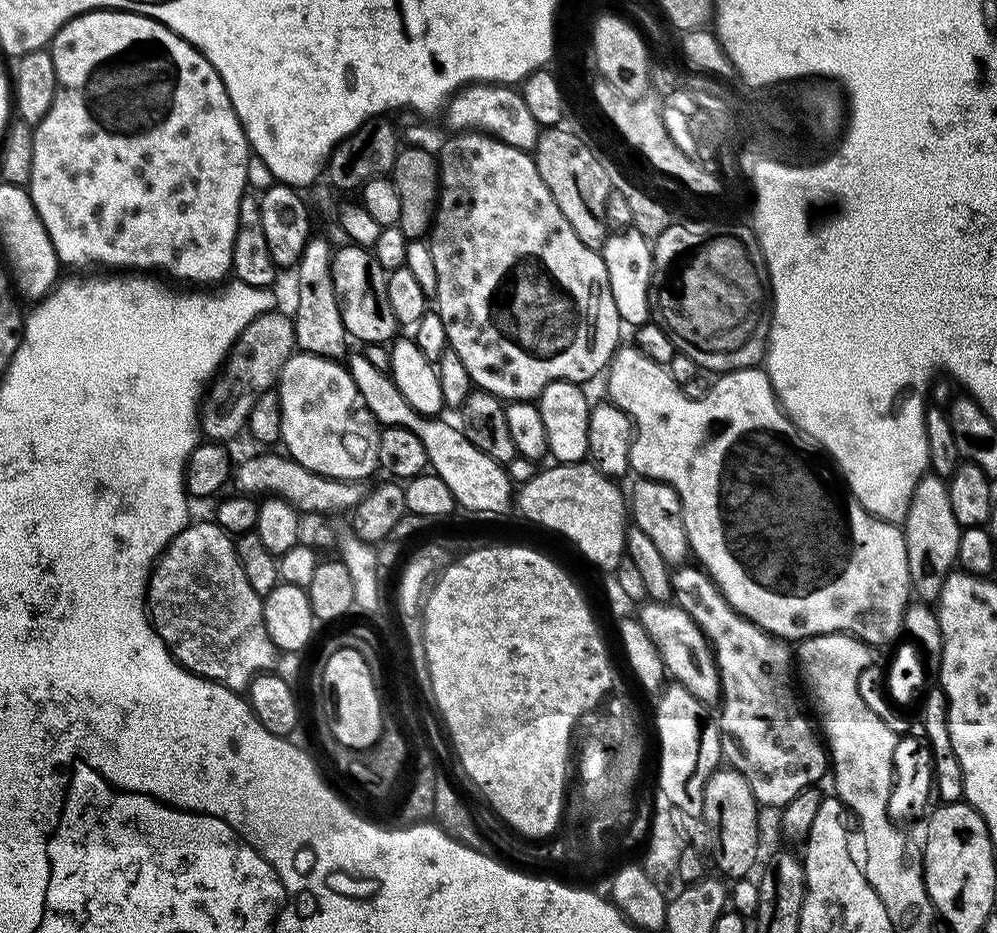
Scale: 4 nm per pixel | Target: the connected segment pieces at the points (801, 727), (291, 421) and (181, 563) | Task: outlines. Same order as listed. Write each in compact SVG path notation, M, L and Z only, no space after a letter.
M680 566L672 574L672 600L686 609L690 618L698 622L704 637L716 653L716 665L720 671L720 699L718 723L720 725L720 751L723 759L736 771L741 772L754 790L756 803L768 810L779 810L789 804L802 790L819 785L824 772L829 771L830 756L810 721L804 717L804 708L796 697L792 685L794 676L794 652L789 641L772 636L766 630L738 614L726 602L718 586L708 573L699 566Z
M297 351L280 371L278 381L280 405L282 406L282 434L280 435L287 455L306 466L311 472L329 476L335 480L367 481L372 471L377 471L380 462L380 433L376 419L370 414L354 378L340 360L328 360L309 352Z
M208 520L189 523L166 545L152 566L146 607L158 638L162 638L168 652L187 672L244 694L257 675L276 668L278 649L264 625L263 599L250 586L242 562L238 562L235 539L219 524Z

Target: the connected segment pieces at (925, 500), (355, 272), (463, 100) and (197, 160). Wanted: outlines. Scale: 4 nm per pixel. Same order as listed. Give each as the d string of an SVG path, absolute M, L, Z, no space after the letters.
M925 474L920 479L910 498L902 527L906 542L906 562L912 575L911 591L917 601L939 601L944 579L958 564L962 531L960 523L954 518L954 510L950 510L950 494L944 478Z
M341 243L332 254L332 277L334 294L338 298L342 322L349 337L353 341L360 340L361 345L387 345L397 335L395 332L398 331L398 325L394 310L390 307L390 294L386 290L388 273L376 261L371 251L355 243Z
M470 84L453 95L446 105L448 124L452 130L475 130L487 132L497 140L504 140L510 146L531 153L535 149L542 131L542 125L530 114L523 95L515 87L503 84Z
M119 10L86 12L69 20L52 37L50 51L54 58L56 93L50 110L35 125L32 133L34 162L26 187L38 210L38 218L42 218L42 226L46 226L46 234L50 234L57 260L61 265L68 267L69 264L76 268L72 270L88 270L91 269L88 268L91 264L109 264L112 267L109 269L112 270L165 272L160 274L185 280L188 283L185 285L188 286L219 285L232 272L234 234L238 230L238 206L248 188L246 166L250 149L244 128L238 122L234 106L226 94L226 86L214 66L200 53L199 48L185 42L165 24L159 24L149 16L139 16L137 12Z

